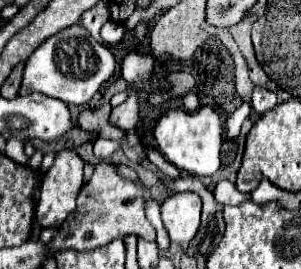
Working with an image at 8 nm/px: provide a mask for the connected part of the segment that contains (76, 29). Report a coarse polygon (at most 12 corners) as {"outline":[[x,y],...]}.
{"outline":[[81,23],[25,63],[17,95],[83,105],[109,81],[115,57]]}

